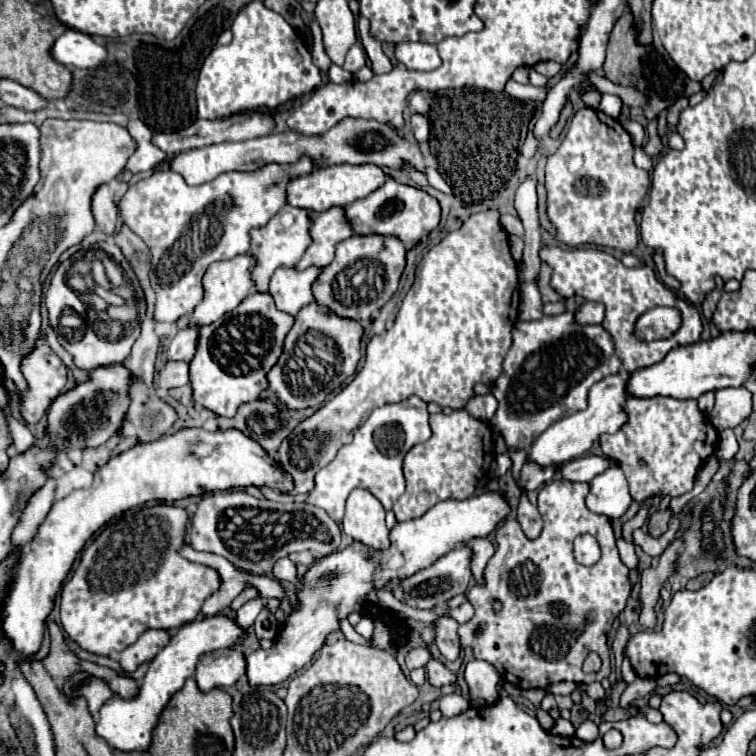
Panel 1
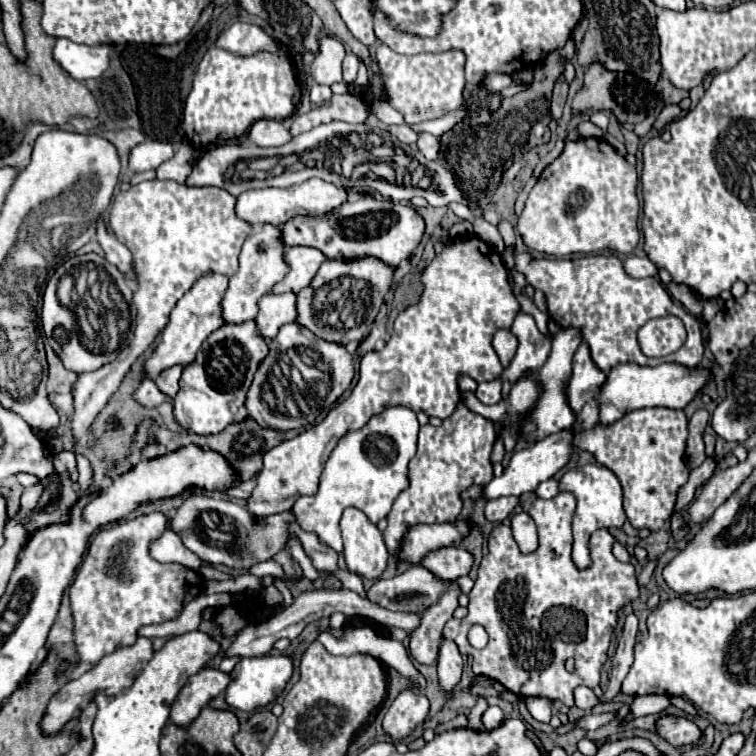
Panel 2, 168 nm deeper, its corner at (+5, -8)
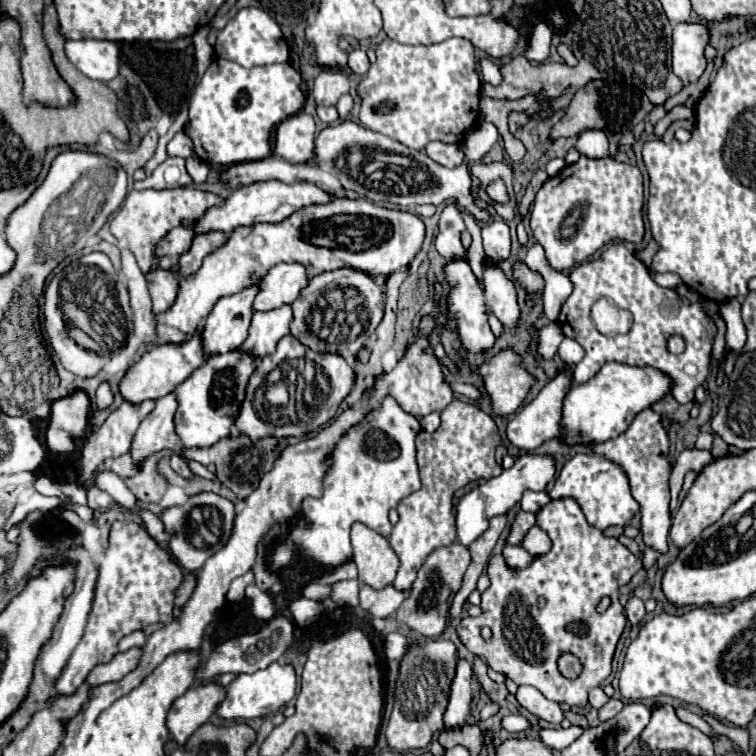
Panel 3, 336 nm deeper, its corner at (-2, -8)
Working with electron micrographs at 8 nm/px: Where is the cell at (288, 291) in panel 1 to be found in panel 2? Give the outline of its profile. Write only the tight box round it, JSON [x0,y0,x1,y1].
[257,293,297,339]

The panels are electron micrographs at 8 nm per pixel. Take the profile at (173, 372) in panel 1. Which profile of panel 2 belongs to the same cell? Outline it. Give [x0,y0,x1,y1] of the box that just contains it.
[133,379,171,407]

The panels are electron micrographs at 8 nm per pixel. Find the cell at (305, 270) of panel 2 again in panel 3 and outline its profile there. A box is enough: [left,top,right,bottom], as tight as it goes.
[254,263,308,311]

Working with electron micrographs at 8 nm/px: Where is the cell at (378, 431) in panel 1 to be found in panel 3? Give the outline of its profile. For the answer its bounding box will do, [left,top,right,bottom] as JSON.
[268,397,422,571]

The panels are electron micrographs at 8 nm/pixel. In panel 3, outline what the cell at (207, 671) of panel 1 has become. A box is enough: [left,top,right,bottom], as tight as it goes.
[166,683,226,745]

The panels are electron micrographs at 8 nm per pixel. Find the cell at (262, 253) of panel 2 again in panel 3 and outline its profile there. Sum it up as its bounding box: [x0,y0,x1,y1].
[200,285,258,361]

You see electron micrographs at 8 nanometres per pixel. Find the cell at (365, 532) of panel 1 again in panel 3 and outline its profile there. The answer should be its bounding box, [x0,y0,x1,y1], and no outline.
[352,523,400,589]

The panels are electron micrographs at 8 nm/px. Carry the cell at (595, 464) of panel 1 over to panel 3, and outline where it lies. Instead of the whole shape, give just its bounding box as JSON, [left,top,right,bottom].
[520,491,550,513]

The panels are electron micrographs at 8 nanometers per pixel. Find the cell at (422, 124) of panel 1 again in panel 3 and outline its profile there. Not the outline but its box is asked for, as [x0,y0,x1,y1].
[426,141,464,167]

